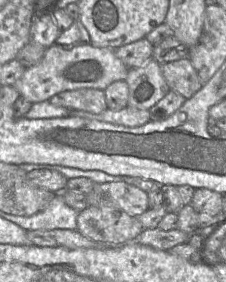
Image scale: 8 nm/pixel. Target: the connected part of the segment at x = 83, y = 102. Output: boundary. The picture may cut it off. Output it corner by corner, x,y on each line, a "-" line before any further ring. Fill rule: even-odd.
94,88
63,91
52,96
49,102
70,110
81,110
94,114
100,114
108,108
104,90

